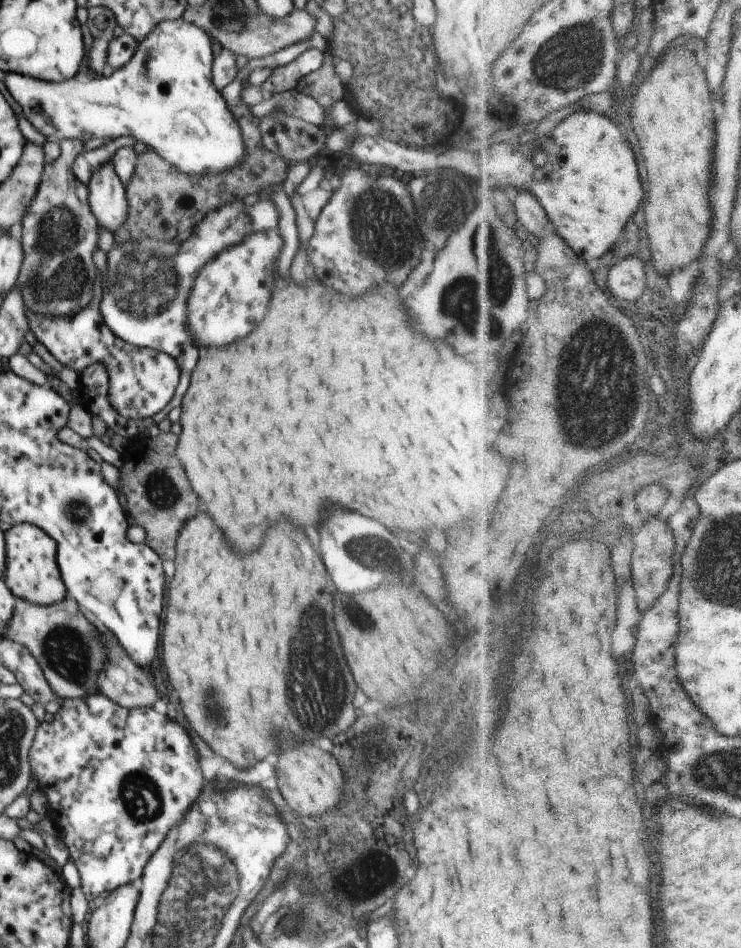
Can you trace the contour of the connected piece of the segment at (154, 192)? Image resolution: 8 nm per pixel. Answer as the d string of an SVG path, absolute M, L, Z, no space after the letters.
M244 104L230 106L245 142L245 157L229 171L218 173L212 182L202 182L200 175L189 175L150 148L137 154L134 174L125 186L128 201L127 219L113 234L116 244L152 237L159 241L177 241L192 234L193 228L210 212L232 201L242 201L248 194L261 191L287 179L288 162L269 151L263 143L259 118Z

